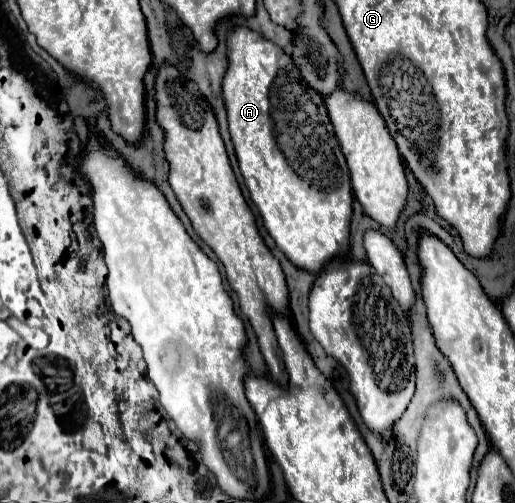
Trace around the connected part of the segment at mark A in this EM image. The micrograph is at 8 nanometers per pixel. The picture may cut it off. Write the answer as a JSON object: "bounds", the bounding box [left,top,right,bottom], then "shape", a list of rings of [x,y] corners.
{"bounds":[223,26,353,274],"shape":[[[241,26],[229,34],[227,46],[229,68],[223,78],[223,98],[235,154],[251,200],[259,208],[263,224],[277,248],[297,264],[297,268],[317,274],[333,256],[349,252],[349,224],[353,214],[349,170],[327,116],[327,108],[323,98],[301,78],[293,60],[271,40]]]}

